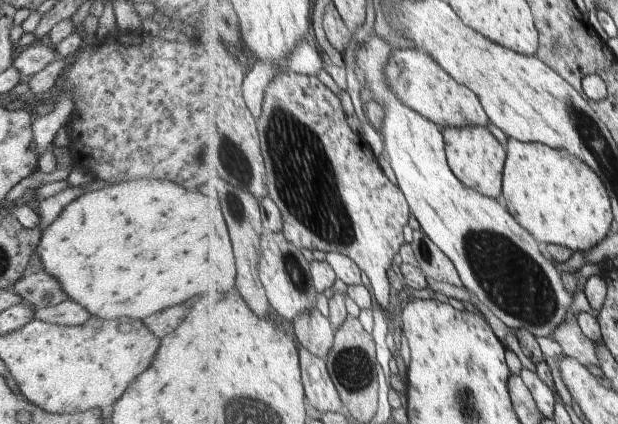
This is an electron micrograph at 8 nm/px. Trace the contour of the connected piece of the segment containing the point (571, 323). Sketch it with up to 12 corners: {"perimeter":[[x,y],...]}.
{"perimeter":[[584,290],[567,319],[550,338],[564,356],[600,368],[597,345],[578,326],[578,314],[590,310]]}

